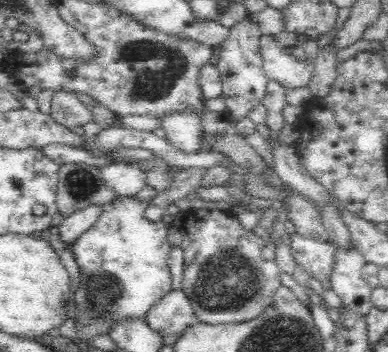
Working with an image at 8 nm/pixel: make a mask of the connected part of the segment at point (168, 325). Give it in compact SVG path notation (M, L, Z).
M182 289L173 290L160 298L146 314L146 322L162 335L184 331L196 322L192 303Z

